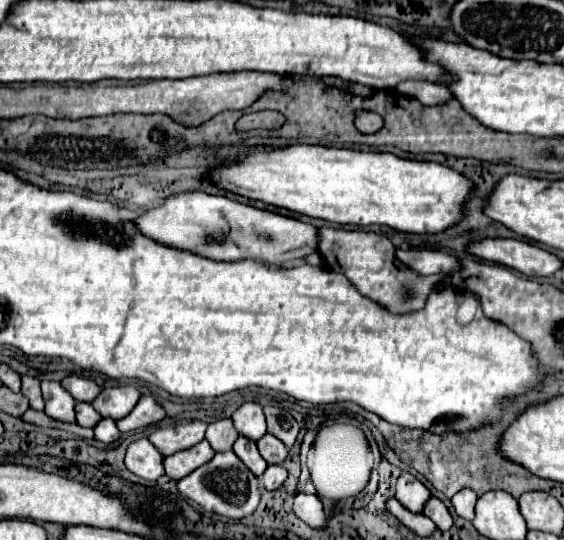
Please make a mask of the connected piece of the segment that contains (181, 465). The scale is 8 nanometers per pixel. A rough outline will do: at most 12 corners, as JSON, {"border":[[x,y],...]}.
{"border":[[205,440],[165,458],[165,472],[179,480],[215,456]]}

